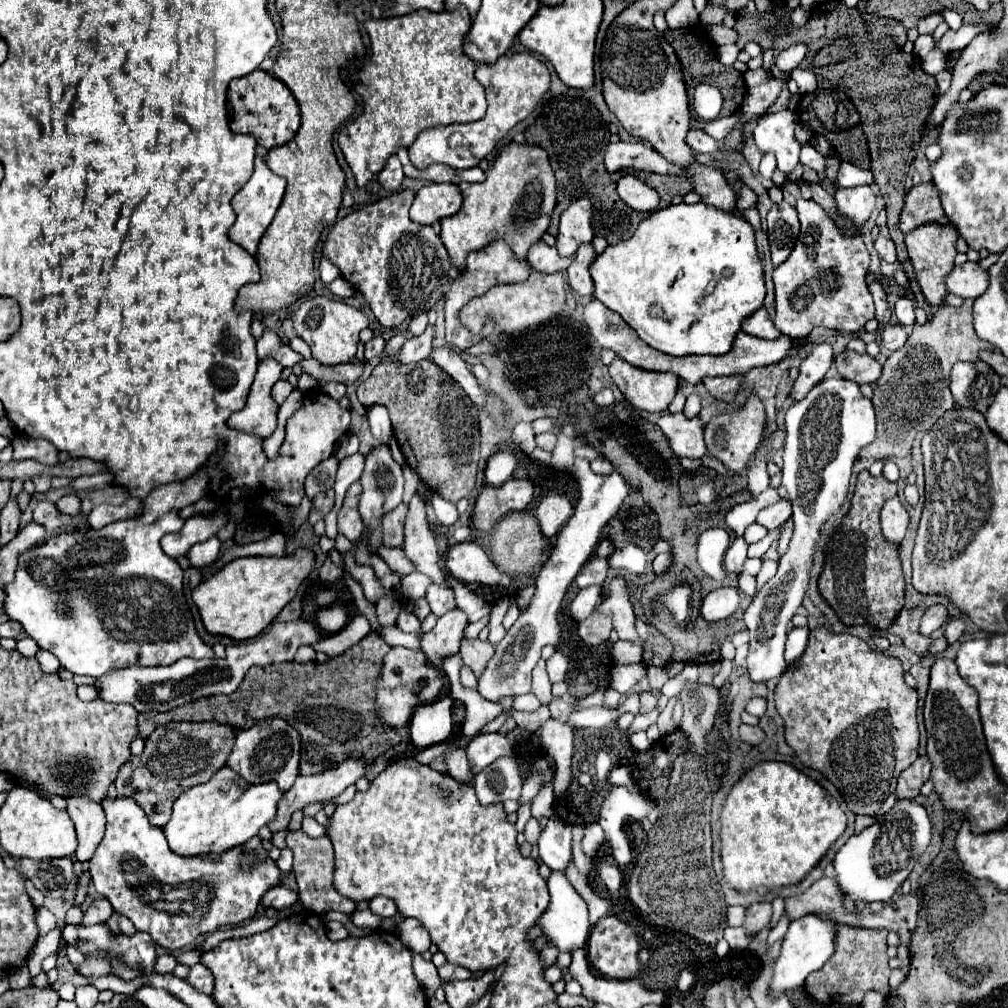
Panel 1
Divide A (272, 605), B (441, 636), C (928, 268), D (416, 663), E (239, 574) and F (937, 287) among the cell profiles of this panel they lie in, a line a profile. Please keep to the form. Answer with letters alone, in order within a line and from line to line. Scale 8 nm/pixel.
A E
B
C F
D

